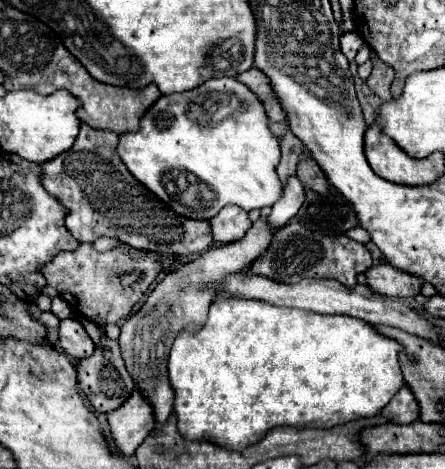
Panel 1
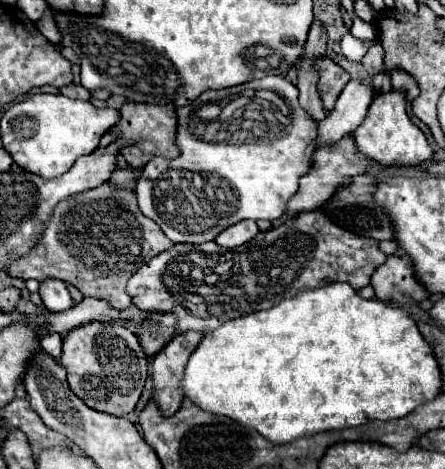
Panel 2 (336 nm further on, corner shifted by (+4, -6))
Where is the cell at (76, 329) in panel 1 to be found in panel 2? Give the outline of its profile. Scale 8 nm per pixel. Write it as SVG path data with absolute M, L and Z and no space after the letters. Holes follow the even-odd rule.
M46 278L42 284L40 284L40 298L44 302L44 306L50 310L50 312L64 312L68 308L72 308L72 298L70 298L70 292L66 288L66 284L62 280L56 280L56 278Z

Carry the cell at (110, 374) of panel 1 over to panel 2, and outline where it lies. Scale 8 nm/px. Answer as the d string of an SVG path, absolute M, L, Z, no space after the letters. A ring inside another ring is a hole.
M92 320L70 330L64 338L60 364L66 368L70 390L92 410L112 416L126 416L136 408L148 378L148 358L142 354L138 338L118 322Z

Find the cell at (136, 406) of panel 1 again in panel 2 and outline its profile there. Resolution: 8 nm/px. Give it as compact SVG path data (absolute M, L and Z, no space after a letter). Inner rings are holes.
M182 332L160 350L160 354L154 358L154 388L152 398L158 402L164 416L172 416L180 404L182 404L182 390L180 390L180 378L184 378L184 366L190 358L190 352L196 350L200 344L200 338L204 332Z

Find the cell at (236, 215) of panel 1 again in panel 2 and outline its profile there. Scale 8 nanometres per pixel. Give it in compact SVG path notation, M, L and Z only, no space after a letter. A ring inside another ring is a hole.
M242 220L242 222L230 226L228 230L220 232L220 234L216 236L216 242L218 242L220 246L224 246L224 248L236 248L236 246L252 240L258 232L260 232L260 230L258 230L258 226L256 226L254 220Z

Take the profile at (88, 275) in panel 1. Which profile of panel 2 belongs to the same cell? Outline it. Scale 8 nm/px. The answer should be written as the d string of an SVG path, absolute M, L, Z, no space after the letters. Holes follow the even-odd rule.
M102 184L56 204L48 226L40 230L40 242L32 246L28 258L8 264L12 278L60 278L82 292L82 296L106 300L116 310L126 310L132 300L126 294L128 278L160 252L172 248L160 226L140 214L136 192Z

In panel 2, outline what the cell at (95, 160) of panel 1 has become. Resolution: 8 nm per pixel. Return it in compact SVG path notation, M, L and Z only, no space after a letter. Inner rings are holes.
M114 170L110 176L110 184L114 186L126 186L126 188L134 188L138 180L138 170Z

